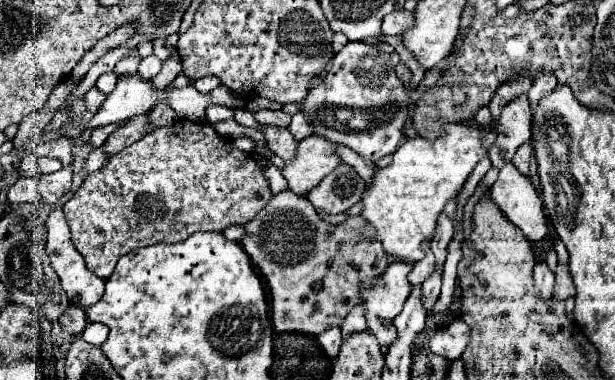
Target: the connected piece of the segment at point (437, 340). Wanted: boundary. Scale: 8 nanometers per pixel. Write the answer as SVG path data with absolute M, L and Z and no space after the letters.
M457 318L453 324L447 326L447 330L439 330L433 334L429 342L429 350L453 362L455 358L461 356L461 350L465 348L467 342L469 342L467 324L461 318Z

